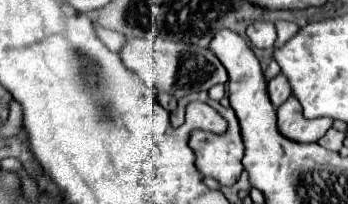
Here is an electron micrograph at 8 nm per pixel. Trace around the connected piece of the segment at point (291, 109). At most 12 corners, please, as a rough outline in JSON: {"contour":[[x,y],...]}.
{"contour":[[294,96],[278,108],[278,132],[300,144],[318,142],[330,118],[306,120]]}

